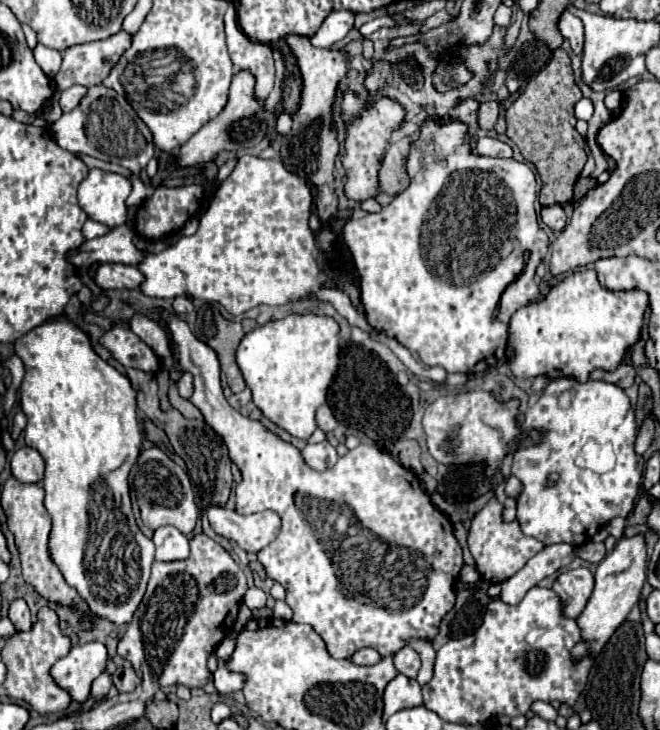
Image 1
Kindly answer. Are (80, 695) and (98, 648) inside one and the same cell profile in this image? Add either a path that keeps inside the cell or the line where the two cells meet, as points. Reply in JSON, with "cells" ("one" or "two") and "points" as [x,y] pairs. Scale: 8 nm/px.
{"cells":"one","points":[[84,672]]}

